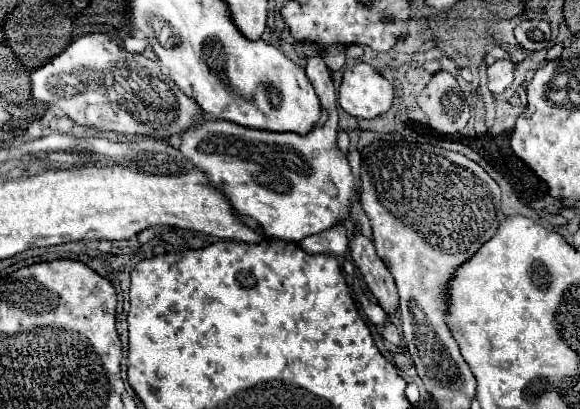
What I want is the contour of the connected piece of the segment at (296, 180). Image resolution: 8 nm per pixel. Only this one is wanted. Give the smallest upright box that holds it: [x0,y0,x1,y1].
[179,56,353,242]

